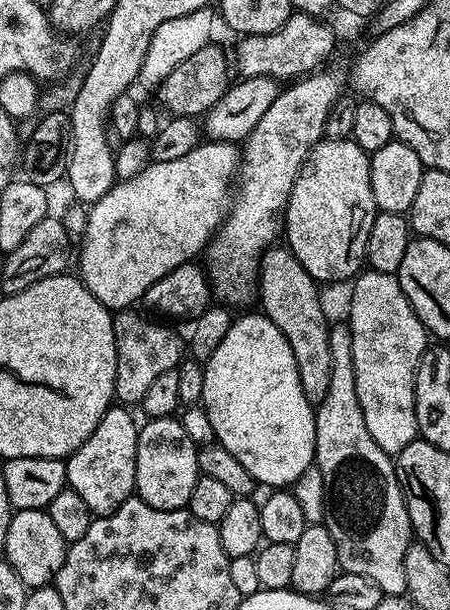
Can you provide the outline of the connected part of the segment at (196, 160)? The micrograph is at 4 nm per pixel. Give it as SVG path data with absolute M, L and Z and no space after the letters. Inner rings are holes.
M202 140L193 149L186 149L185 154L179 159L170 159L168 163L159 163L153 161L146 169L139 171L139 175L135 175L126 181L117 181L112 189L107 191L107 195L103 195L97 201L92 202L91 208L88 210L86 219L86 233L81 238L79 250L81 250L81 258L76 258L75 265L81 268L79 279L87 287L87 291L91 291L91 295L95 295L95 299L99 299L99 303L103 303L110 311L120 311L136 306L138 302L144 298L145 292L153 283L163 279L165 275L170 274L181 264L187 264L194 259L202 256L203 250L208 246L213 238L213 234L217 232L226 212L227 197L225 201L225 192L230 192L231 182L234 180L235 174L239 169L239 149L234 142L231 141L210 141Z

